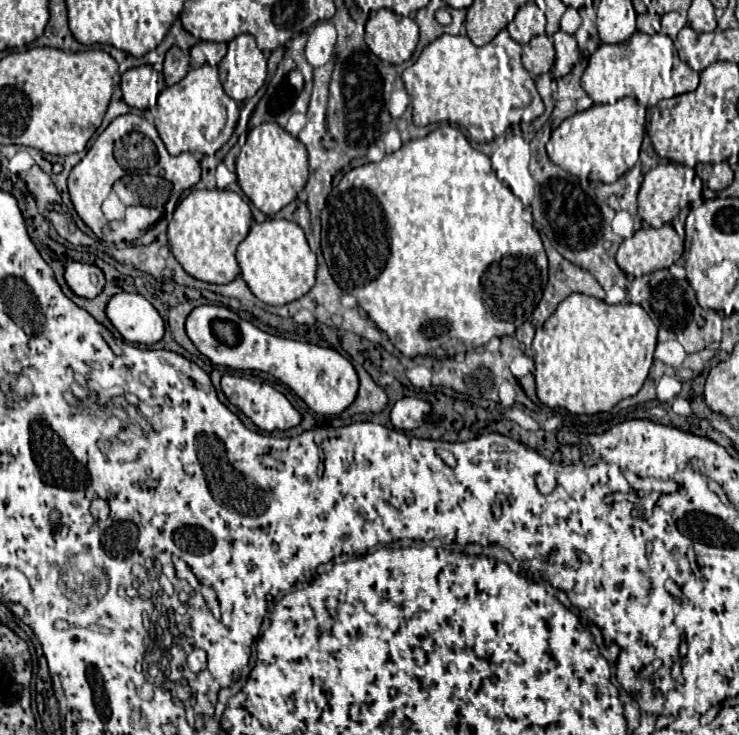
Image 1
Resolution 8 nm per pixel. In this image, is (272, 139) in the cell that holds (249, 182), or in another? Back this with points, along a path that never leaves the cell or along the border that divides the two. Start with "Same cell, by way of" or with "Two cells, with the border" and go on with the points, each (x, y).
Same cell, by way of (251, 159)

